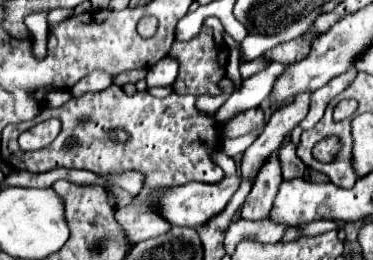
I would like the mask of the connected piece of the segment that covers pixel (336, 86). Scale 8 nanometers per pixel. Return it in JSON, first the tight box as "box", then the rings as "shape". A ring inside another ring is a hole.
{"box":[299,70,357,128],"shape":[[[347,70],[347,72],[339,74],[339,76],[335,76],[333,80],[329,80],[323,88],[319,88],[319,92],[313,92],[309,114],[299,126],[301,128],[313,128],[323,118],[323,112],[325,112],[327,104],[349,86],[349,82],[355,78],[355,74],[357,74],[355,70]]]}

